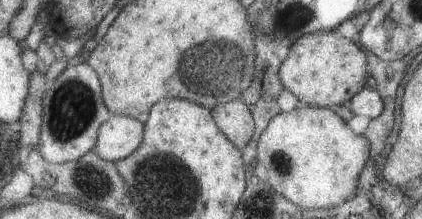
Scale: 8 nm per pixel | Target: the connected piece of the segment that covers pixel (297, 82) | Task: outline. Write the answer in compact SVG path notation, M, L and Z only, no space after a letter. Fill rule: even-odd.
M338 31L310 33L293 41L290 53L281 66L280 76L284 88L290 89L302 101L302 105L332 108L348 100L352 102L367 86L367 51Z

